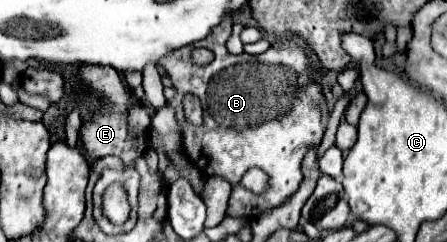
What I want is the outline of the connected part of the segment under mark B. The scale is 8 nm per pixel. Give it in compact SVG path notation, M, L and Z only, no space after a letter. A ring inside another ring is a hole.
M226 17L214 27L210 39L168 55L162 59L162 67L170 75L170 81L174 75L176 97L168 103L176 107L178 121L186 131L186 151L190 151L190 159L194 159L206 175L220 175L230 181L232 195L228 201L228 215L250 221L266 209L280 207L298 191L302 181L302 161L310 149L320 145L326 131L322 121L324 95L322 85L308 75L308 57L296 39L274 41L268 51L260 55L232 55L226 51L230 31L232 19ZM200 47L214 53L214 61L206 67L192 61L192 51ZM188 93L202 101L202 127L192 125L184 117L182 101ZM250 167L260 167L268 173L270 189L266 193L256 195L240 187L240 179Z

